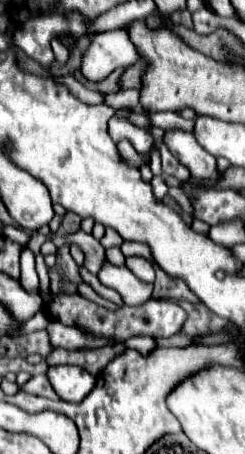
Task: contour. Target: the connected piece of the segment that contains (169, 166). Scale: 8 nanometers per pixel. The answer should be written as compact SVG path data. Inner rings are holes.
M161 145L159 151L161 151L161 159L163 159L163 173L165 173L165 175L173 175L173 177L177 177L177 179L187 179L189 171L185 169L185 165L181 165L181 163L173 157L171 151L167 151L167 145Z

